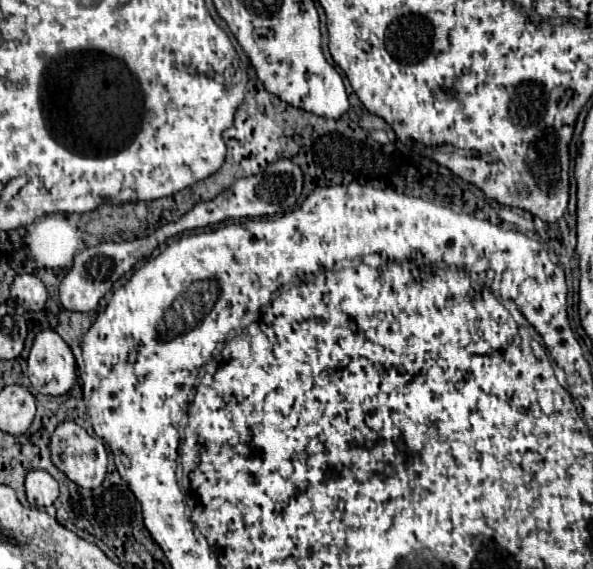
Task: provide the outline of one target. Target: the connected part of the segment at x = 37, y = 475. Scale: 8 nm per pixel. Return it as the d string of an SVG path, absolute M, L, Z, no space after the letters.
M30 471L26 475L26 497L32 507L50 507L58 497L58 483L48 471Z

